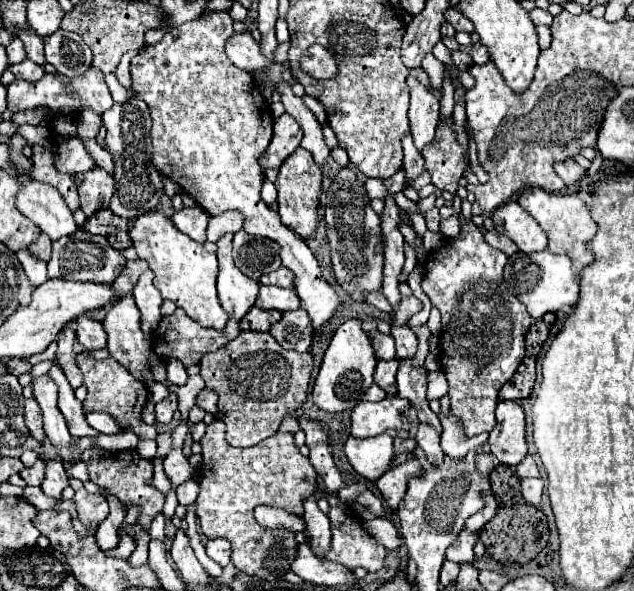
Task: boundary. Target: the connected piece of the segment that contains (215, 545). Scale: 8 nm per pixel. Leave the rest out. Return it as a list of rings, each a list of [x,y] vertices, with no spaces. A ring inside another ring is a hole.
[[[214,539],[206,543],[206,553],[210,559],[214,559],[218,565],[226,567],[230,563],[230,543],[226,539]]]

